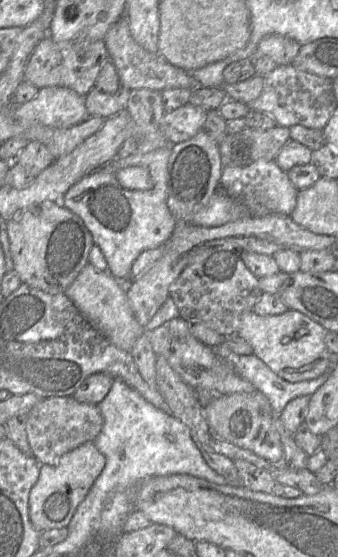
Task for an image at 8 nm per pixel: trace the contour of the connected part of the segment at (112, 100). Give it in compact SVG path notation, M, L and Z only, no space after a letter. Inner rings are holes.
M93 87L84 98L88 116L107 119L125 110L130 91L120 88L115 94L107 94Z

